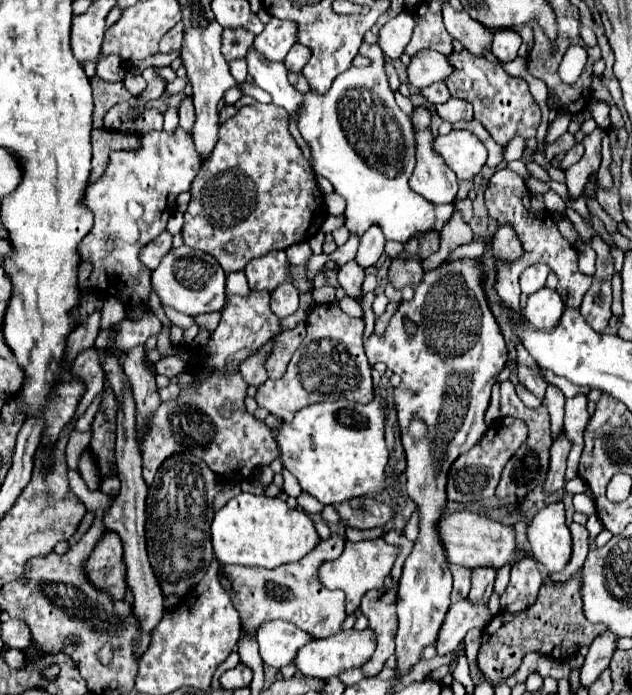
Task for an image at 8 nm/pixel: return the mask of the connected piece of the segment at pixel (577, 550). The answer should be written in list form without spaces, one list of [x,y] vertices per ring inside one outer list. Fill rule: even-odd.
[[[572,523],[570,533],[572,533],[572,557],[560,573],[550,573],[548,575],[548,581],[552,581],[552,583],[570,581],[570,577],[574,577],[574,573],[582,567],[582,563],[588,555],[588,531],[586,531],[586,527],[582,527],[578,523]]]

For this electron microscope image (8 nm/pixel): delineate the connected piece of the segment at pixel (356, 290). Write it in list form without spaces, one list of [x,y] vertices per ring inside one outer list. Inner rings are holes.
[[[350,261],[338,269],[338,285],[344,289],[348,297],[352,299],[362,297],[362,281],[364,281],[364,269],[356,261]]]

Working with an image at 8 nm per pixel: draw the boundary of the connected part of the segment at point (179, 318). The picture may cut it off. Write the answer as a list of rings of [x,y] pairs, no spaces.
[[[164,306],[164,312],[166,316],[169,318],[169,320],[174,324],[182,329],[187,329],[191,327],[192,325],[196,324],[194,321],[194,318],[192,316],[188,316],[185,314],[182,314],[170,307]]]

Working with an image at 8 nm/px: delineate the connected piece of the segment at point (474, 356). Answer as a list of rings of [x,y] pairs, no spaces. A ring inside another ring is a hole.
[[[402,253],[392,259],[388,283],[396,289],[406,285],[414,287],[414,299],[400,303],[386,331],[382,335],[372,333],[364,341],[364,351],[370,365],[382,361],[402,379],[394,389],[394,403],[406,455],[406,491],[416,503],[420,517],[420,533],[404,563],[398,587],[400,627],[396,635],[396,655],[398,669],[408,671],[420,661],[422,649],[436,643],[438,629],[450,607],[452,573],[438,535],[438,521],[444,517],[448,503],[448,472],[452,463],[470,451],[488,429],[484,413],[492,385],[506,365],[506,345],[482,291],[482,267],[474,259],[442,263],[438,269],[424,273],[418,257],[406,259]],[[406,319],[416,323],[414,335],[406,333]],[[442,397],[446,397],[446,403],[440,403]],[[412,419],[426,423],[428,433],[422,439],[412,439],[408,433]]]

